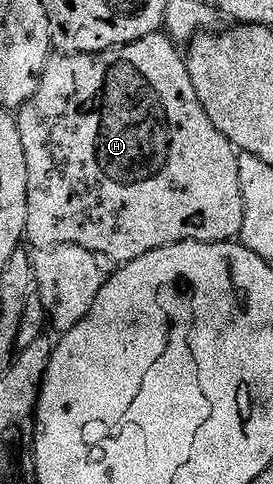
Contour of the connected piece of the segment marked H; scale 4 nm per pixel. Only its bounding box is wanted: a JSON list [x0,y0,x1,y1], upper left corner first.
[16,34,243,266]

